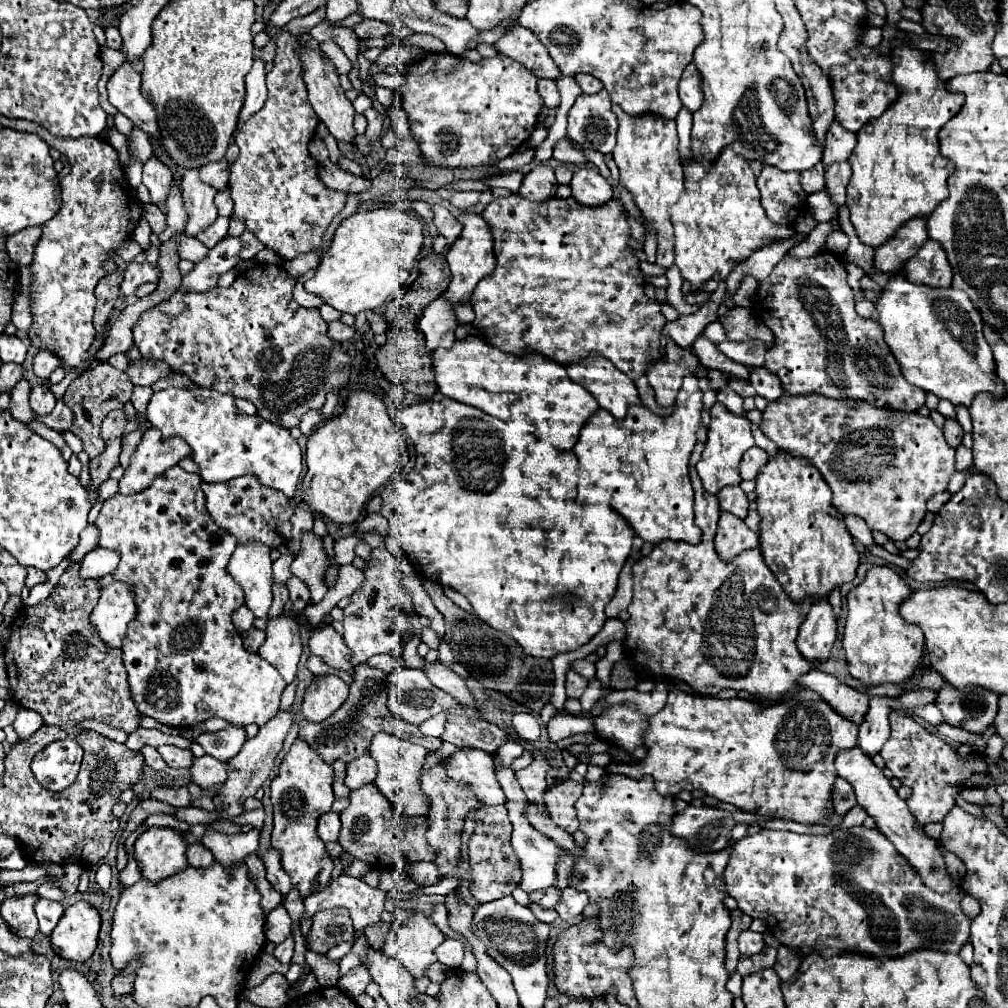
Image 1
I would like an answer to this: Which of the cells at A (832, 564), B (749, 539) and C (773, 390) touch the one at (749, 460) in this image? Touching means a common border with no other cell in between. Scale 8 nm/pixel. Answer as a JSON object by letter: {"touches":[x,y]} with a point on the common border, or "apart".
{"A":{"touches":[761,468]},"B":"apart","C":"apart"}

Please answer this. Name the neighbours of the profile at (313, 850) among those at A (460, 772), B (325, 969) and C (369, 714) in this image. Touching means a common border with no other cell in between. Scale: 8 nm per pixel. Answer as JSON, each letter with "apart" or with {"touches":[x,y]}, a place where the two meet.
{"A":"apart","B":"apart","C":{"touches":[313,749]}}

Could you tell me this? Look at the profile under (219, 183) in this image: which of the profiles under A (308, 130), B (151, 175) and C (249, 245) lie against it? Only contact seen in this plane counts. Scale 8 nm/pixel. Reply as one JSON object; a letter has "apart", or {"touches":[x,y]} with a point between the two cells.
{"A":{"touches":[233,162]},"B":"apart","C":"apart"}

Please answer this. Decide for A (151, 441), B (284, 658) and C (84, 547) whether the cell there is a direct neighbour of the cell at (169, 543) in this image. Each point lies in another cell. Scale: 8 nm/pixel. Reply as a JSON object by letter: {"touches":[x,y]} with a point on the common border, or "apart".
{"A":{"touches":[150,485]},"B":{"touches":[273,666]},"C":{"touches":[97,534]}}

